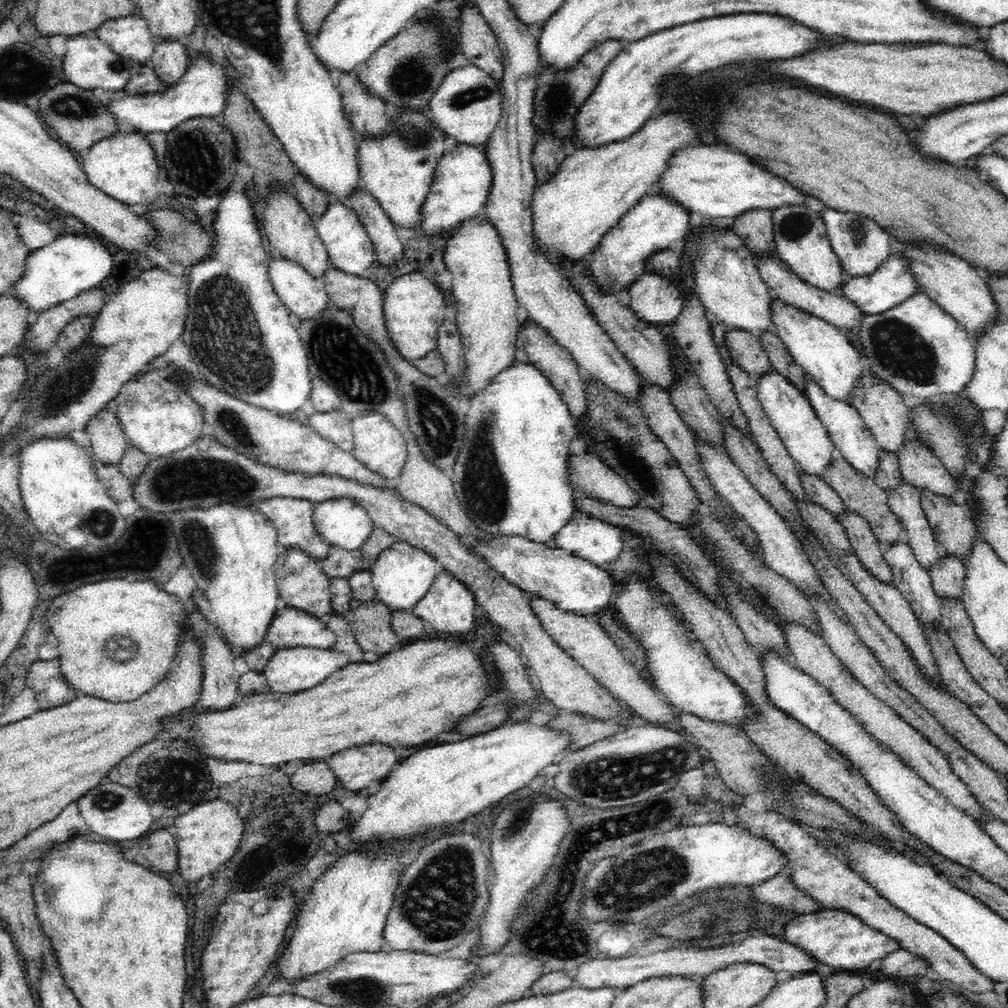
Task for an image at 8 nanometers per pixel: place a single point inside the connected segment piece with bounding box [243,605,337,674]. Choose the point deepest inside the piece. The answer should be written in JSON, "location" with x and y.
{"location":[291,628]}

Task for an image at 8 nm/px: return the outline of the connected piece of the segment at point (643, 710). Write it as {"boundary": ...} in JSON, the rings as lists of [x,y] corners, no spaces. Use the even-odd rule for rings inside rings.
{"boundary":[[[537,597],[531,603],[533,611],[540,617],[548,634],[568,653],[573,656],[591,675],[594,675],[611,695],[626,703],[627,708],[638,714],[639,722],[668,724],[676,715],[665,701],[663,692],[652,689],[642,683],[636,675],[634,667],[624,659],[620,649],[612,643],[612,639],[604,634],[602,627],[589,615],[579,615],[555,606],[553,602]]]}

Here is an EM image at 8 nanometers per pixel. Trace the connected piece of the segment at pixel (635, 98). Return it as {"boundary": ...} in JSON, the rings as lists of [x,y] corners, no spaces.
{"boundary":[[[740,12],[656,32],[626,46],[601,73],[590,96],[572,116],[566,152],[600,150],[636,134],[652,116],[660,100],[660,84],[666,76],[696,76],[732,60],[799,59],[823,51],[824,47],[843,47],[848,41],[843,35],[820,32],[819,28],[802,24],[791,16],[768,12]]]}

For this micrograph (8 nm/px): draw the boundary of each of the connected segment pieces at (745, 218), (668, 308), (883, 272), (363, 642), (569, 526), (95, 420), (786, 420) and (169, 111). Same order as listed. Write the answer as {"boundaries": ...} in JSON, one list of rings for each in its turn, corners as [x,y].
{"boundaries":[[[[767,206],[748,208],[729,221],[730,227],[744,237],[747,247],[754,255],[756,255],[754,250],[776,250],[772,208]]],[[[644,274],[624,297],[640,319],[669,328],[683,308],[681,292],[662,276]]],[[[892,252],[875,272],[863,276],[846,276],[846,280],[838,286],[835,293],[848,300],[858,312],[864,315],[875,315],[893,308],[894,305],[904,301],[909,294],[917,290],[917,284],[914,283],[912,274],[905,265],[905,260],[901,260],[900,255],[896,255],[896,252]]],[[[352,599],[351,607],[343,613],[351,629],[356,633],[357,643],[363,652],[382,656],[396,644],[403,643],[391,627],[392,609],[380,601]]],[[[577,509],[560,526],[560,530],[552,536],[552,544],[599,567],[606,566],[612,560],[616,560],[617,554],[625,546],[618,527],[598,516],[592,516],[591,512]]],[[[102,410],[96,414],[85,428],[91,440],[95,460],[108,464],[119,464],[130,441],[118,419],[117,412]]],[[[768,368],[755,379],[761,408],[784,441],[790,456],[796,461],[798,467],[804,468],[806,472],[822,475],[832,458],[833,443],[824,423],[816,415],[812,401],[798,384],[784,376],[782,372],[778,372],[777,368]]],[[[206,57],[193,60],[189,72],[164,92],[124,92],[120,98],[112,98],[104,105],[114,115],[120,129],[135,129],[150,132],[168,132],[174,126],[196,116],[216,117],[224,108],[224,80],[227,70],[219,63]]]]}

